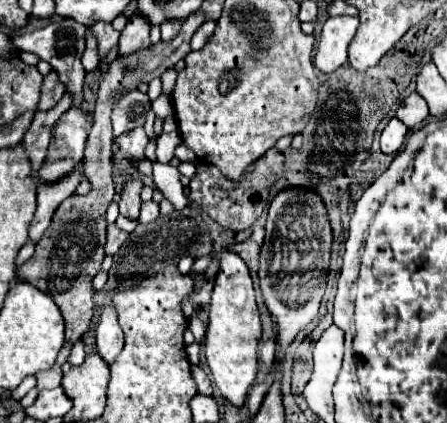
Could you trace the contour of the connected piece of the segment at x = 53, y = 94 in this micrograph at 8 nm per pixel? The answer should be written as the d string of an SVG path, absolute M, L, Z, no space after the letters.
M51 72L43 78L43 88L41 88L41 100L39 100L39 110L47 112L51 108L57 106L57 102L63 98L65 88L61 88L61 84L57 84L57 74Z

